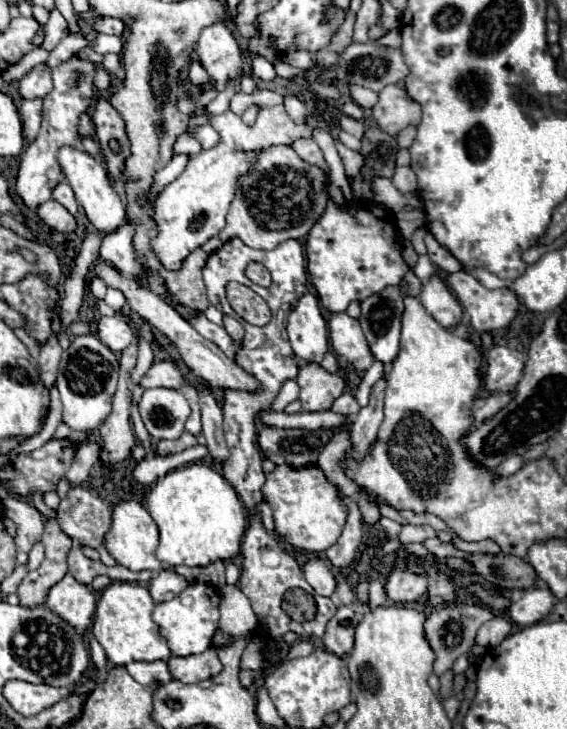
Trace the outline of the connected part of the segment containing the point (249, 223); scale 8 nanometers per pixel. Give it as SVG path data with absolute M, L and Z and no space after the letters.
M279 145L261 151L257 165L237 183L237 193L227 213L227 225L219 237L223 241L239 237L253 249L275 249L287 239L305 237L327 205L323 181L321 169L301 161L291 147Z

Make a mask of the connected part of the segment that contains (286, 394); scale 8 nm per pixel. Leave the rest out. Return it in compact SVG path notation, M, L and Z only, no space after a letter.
M293 379L291 381L285 381L283 383L283 389L279 391L279 395L275 397L275 401L273 401L273 405L271 405L271 409L275 409L275 411L283 411L291 401L295 401L299 397L299 385Z

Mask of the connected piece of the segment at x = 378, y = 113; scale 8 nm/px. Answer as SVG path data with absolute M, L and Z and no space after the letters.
M387 85L379 91L379 101L373 107L373 119L385 133L397 135L407 125L419 125L421 107L407 97L407 91L399 85Z

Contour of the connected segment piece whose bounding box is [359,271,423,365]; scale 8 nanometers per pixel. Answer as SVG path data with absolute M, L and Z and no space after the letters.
M409 271L403 279L403 287L387 287L385 291L367 297L365 301L361 301L361 329L365 333L365 339L369 343L369 349L373 353L373 357L377 361L381 361L383 365L389 365L395 361L397 353L399 353L399 333L401 333L401 313L403 313L403 293L407 295L415 295L421 293L421 281L413 275L413 271Z

